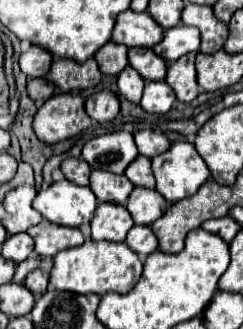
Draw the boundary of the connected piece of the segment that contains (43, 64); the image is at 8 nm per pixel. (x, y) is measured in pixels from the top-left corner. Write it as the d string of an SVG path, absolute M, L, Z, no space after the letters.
M32 45L26 53L20 55L20 69L30 79L46 77L46 73L50 71L50 65L52 65L52 55L38 45Z

